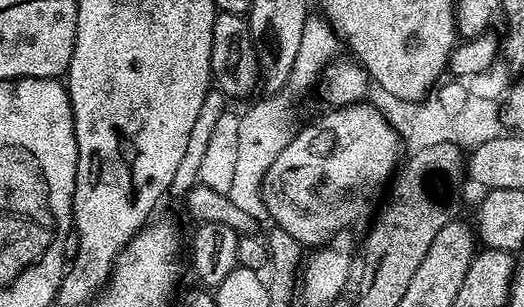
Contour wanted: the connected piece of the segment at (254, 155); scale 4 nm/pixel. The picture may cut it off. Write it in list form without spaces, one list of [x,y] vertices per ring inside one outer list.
[[[310,16],[306,20],[306,28],[302,28],[302,41],[298,48],[298,56],[294,59],[294,68],[290,68],[290,76],[286,87],[287,92],[276,92],[271,96],[266,96],[268,98],[256,103],[248,111],[239,115],[238,157],[235,159],[234,180],[231,181],[230,190],[226,196],[230,200],[230,204],[234,204],[234,208],[240,209],[241,212],[246,212],[246,216],[250,216],[253,220],[268,218],[268,209],[262,200],[262,180],[266,176],[270,164],[274,164],[274,160],[278,160],[278,152],[282,152],[282,148],[286,148],[286,144],[290,144],[294,133],[294,125],[292,126],[292,98],[288,93],[304,94],[315,82],[317,85],[321,81],[324,71],[332,65],[334,59],[339,55],[336,54],[339,50],[342,50],[342,42],[336,31],[332,29],[332,25],[323,17]]]

